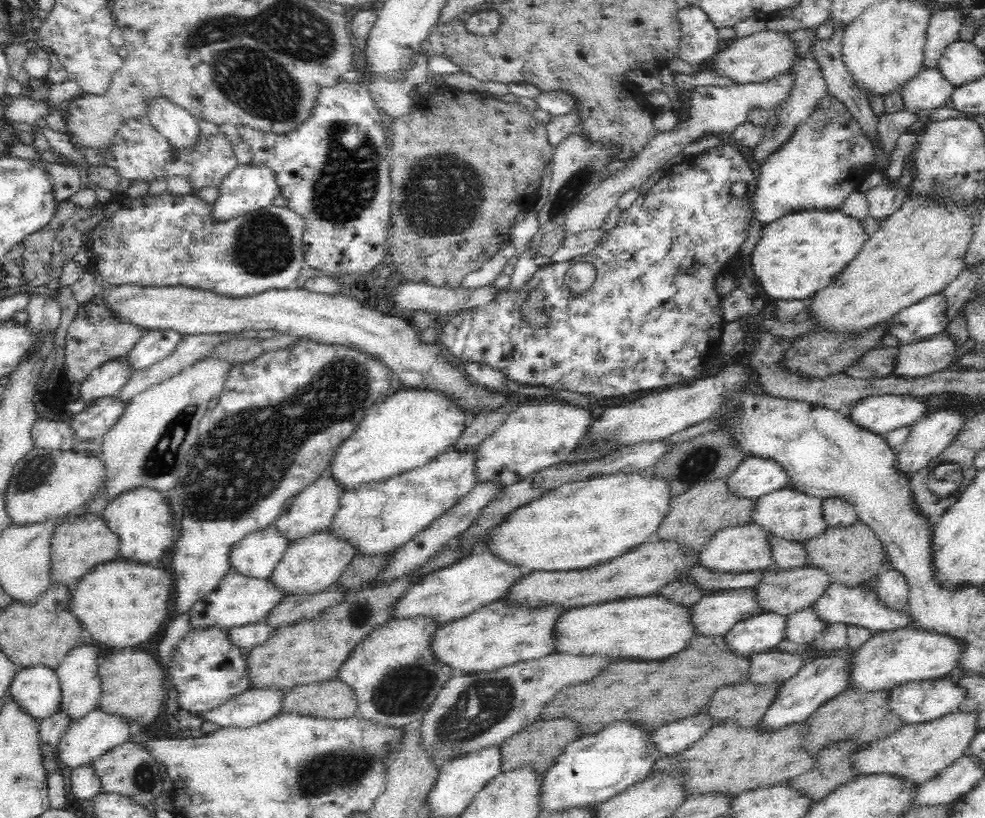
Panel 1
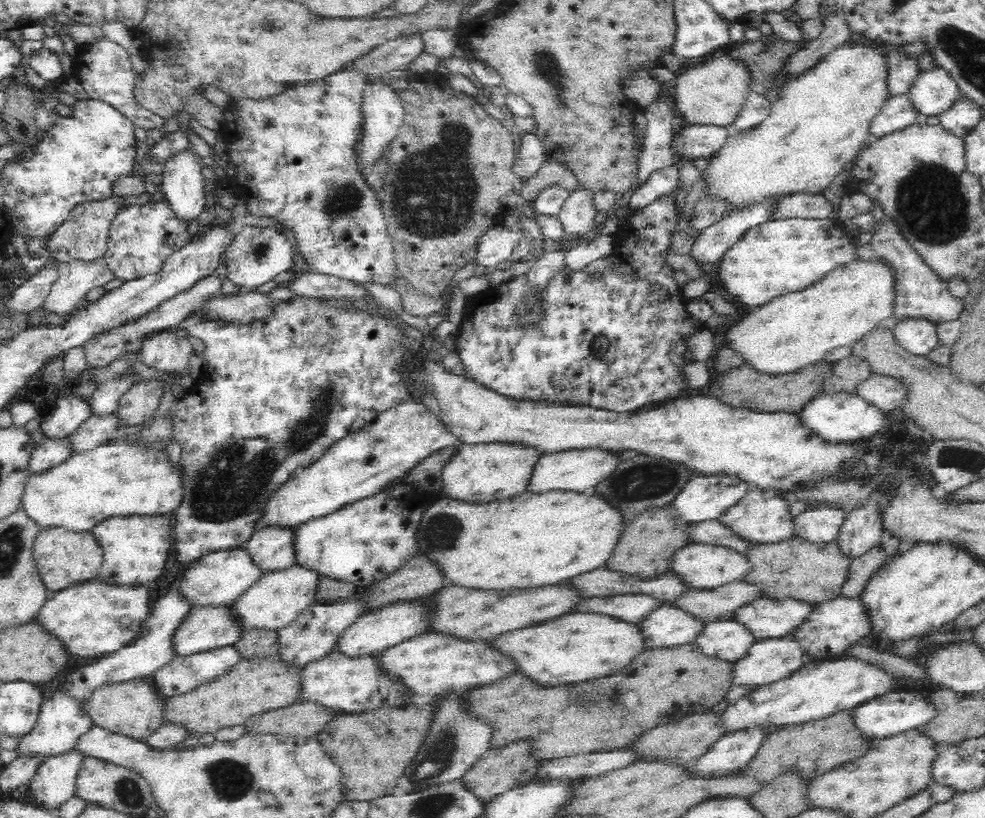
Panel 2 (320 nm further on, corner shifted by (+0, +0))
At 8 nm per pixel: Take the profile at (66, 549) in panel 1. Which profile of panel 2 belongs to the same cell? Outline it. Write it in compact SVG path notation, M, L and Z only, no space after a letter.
M46 527L41 529L35 538L33 558L45 588L53 594L97 579L103 562L103 551L92 530L76 532L64 527Z

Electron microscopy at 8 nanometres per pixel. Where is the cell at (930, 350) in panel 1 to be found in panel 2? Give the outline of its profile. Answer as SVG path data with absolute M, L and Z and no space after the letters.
M874 374L856 388L856 393L878 409L888 412L904 403L908 396L908 384L900 377Z

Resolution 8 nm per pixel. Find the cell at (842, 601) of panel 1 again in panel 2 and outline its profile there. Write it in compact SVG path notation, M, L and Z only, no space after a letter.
M765 597L754 600L752 604L742 606L740 610L736 610L734 619L737 622L744 623L754 633L755 640L760 641L770 637L783 637L794 634L796 629L810 621L809 617L812 617L816 606L817 603L796 600L790 597L783 599Z

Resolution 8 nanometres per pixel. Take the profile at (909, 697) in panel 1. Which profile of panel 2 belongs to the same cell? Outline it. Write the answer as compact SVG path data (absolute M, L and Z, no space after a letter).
M888 692L854 708L856 725L860 731L870 738L883 739L906 732L914 728L922 728L938 714L936 706L924 696L912 692Z

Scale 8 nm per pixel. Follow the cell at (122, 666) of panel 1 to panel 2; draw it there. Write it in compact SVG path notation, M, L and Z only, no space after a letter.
M142 677L124 682L104 683L91 692L92 697L85 702L85 709L96 726L114 733L146 740L163 721L163 696Z

